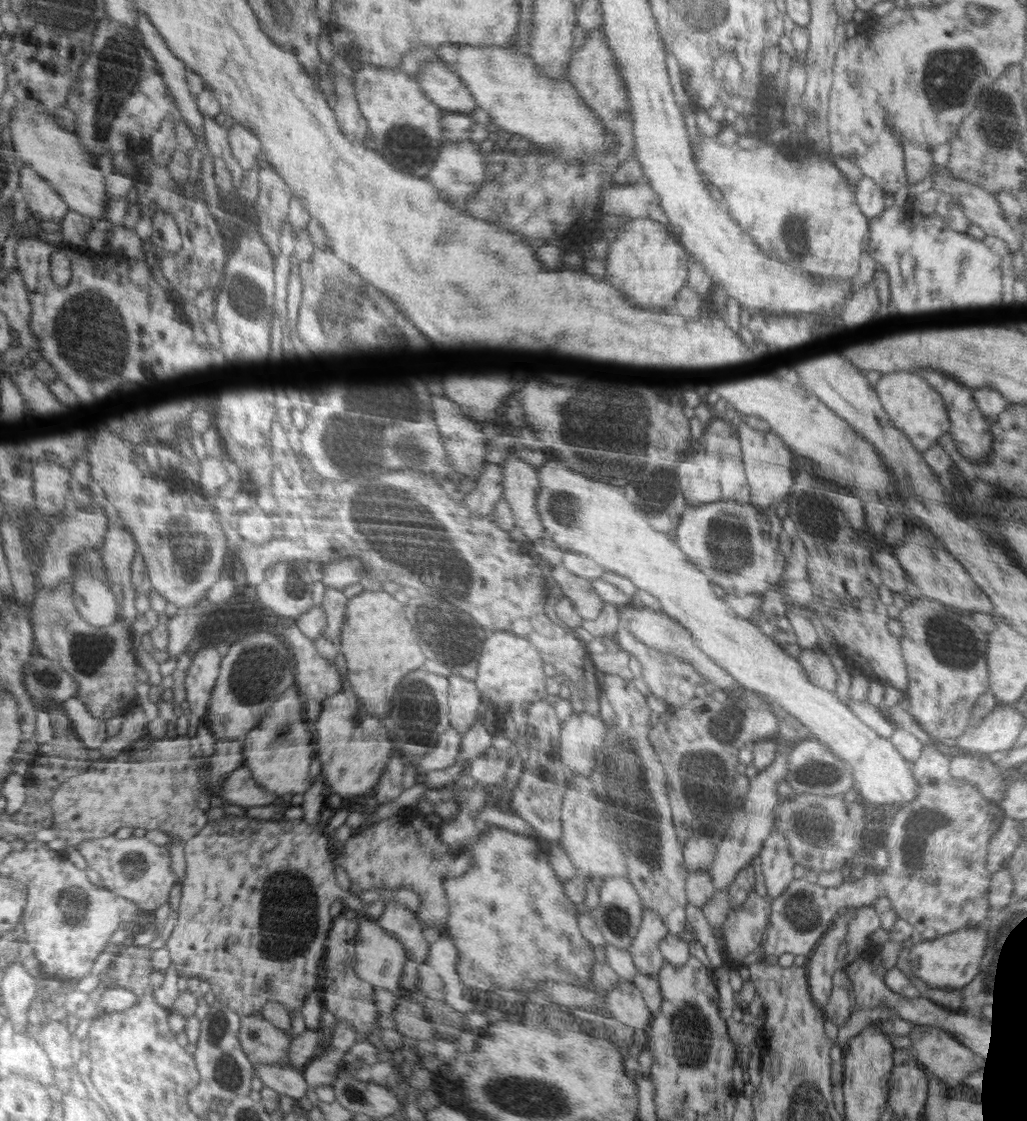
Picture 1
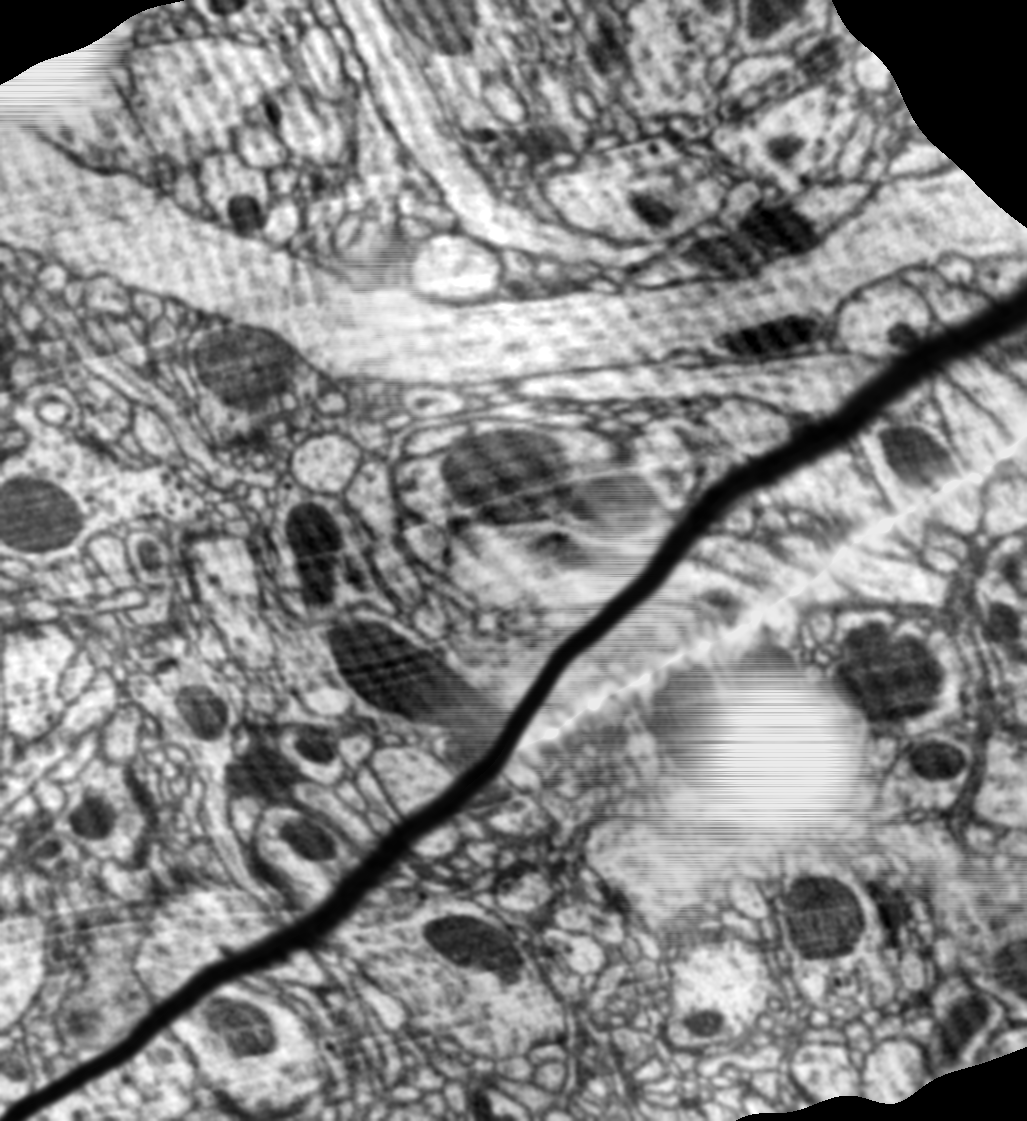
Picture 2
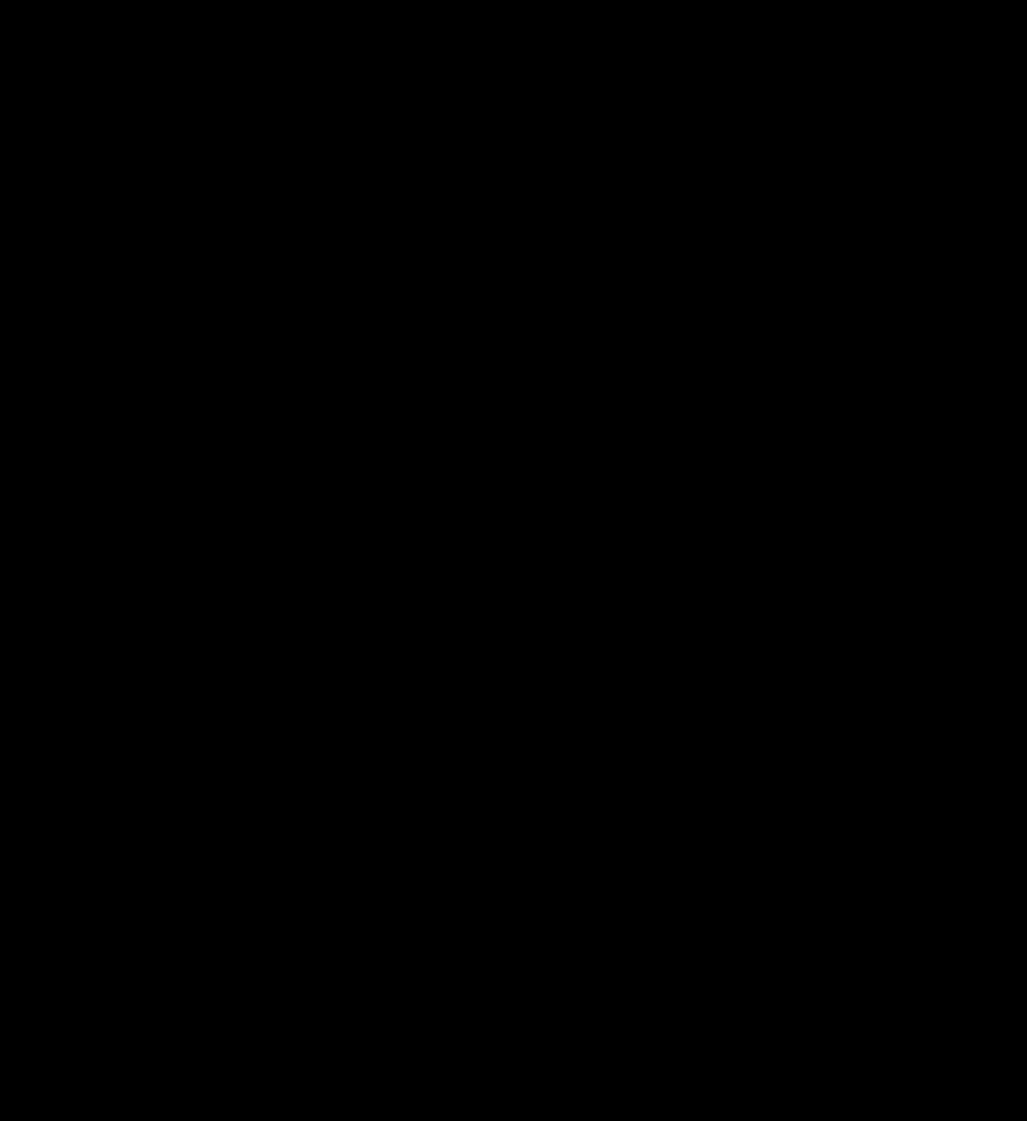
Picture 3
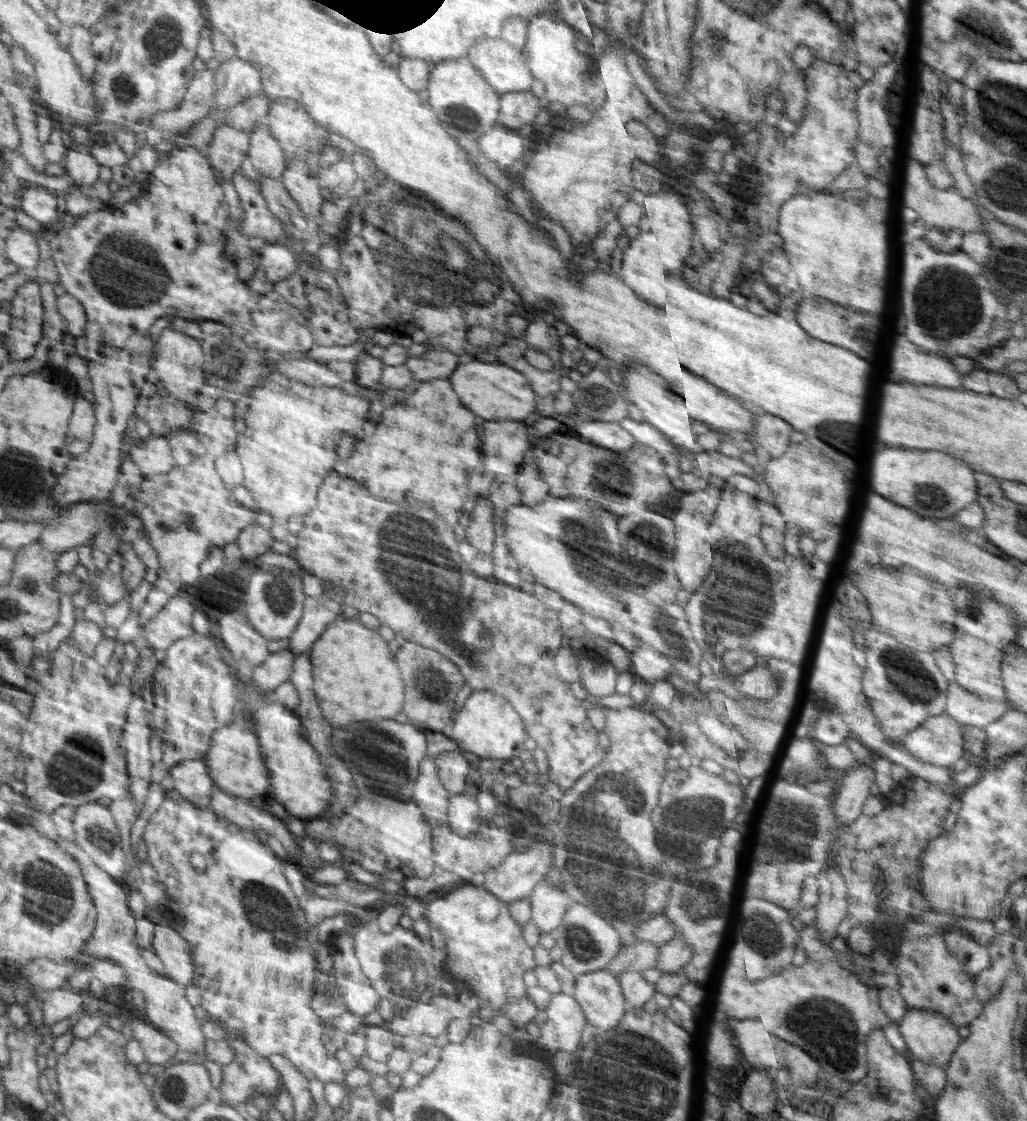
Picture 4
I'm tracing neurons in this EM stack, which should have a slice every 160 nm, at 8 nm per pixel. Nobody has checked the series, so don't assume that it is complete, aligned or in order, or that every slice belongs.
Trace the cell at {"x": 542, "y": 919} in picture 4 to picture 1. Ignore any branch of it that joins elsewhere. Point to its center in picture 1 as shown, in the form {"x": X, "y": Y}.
{"x": 587, "y": 838}

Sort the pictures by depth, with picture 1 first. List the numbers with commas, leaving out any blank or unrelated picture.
1, 2, 4

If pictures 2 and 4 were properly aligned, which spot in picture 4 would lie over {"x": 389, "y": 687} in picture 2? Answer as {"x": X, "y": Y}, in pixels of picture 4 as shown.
{"x": 402, "y": 576}

